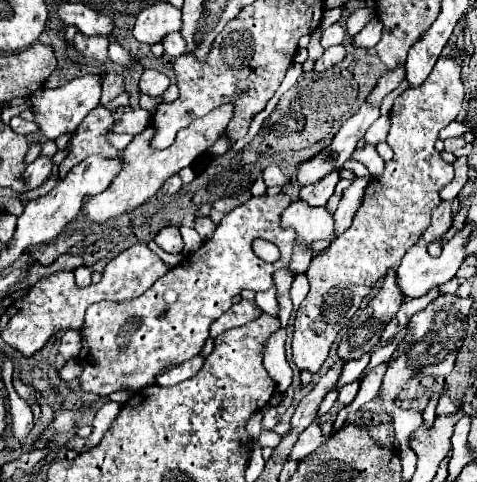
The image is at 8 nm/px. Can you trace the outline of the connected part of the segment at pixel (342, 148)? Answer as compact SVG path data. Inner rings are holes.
M362 105L358 109L356 115L352 115L336 133L336 137L332 139L332 143L320 151L316 157L300 163L296 167L296 183L300 187L306 185L314 185L320 179L324 179L328 173L332 173L334 169L342 167L346 159L352 157L358 139L364 137L366 129L380 117L380 109L378 107L370 107L370 105Z

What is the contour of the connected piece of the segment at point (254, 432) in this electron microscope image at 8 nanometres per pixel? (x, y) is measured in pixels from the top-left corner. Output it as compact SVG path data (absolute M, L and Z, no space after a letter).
M254 413L254 415L248 419L248 423L246 423L246 431L248 431L248 435L250 435L254 441L258 439L258 435L260 435L260 431L262 431L260 421L262 421L262 413Z

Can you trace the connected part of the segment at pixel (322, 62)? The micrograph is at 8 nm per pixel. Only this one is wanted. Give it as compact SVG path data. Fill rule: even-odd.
M342 45L326 49L326 51L324 51L324 55L322 55L322 57L316 61L316 65L314 65L314 71L316 71L316 73L322 73L322 71L330 69L332 65L340 63L340 61L344 59L344 55L346 55L346 49L344 49Z

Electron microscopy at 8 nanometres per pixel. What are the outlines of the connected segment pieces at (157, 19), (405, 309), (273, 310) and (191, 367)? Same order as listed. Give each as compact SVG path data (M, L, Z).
M154 3L142 9L136 17L134 37L140 43L160 43L168 33L180 31L182 27L182 13L180 9L172 7L170 3Z
M434 287L434 291L430 291L430 293L424 295L424 297L406 299L406 301L400 305L400 311L398 311L398 315L396 315L396 319L398 319L398 333L410 323L410 319L412 319L414 313L426 309L426 305L428 305L430 301L434 301L436 297L438 297L438 287Z
M274 287L268 289L268 291L256 293L254 301L256 301L256 305L258 305L262 311L266 311L268 315L274 315L274 317L278 315L278 301L276 301L276 289L274 289Z
M200 356L193 357L180 365L174 366L156 378L156 384L160 386L173 386L198 373L204 363L204 358Z

